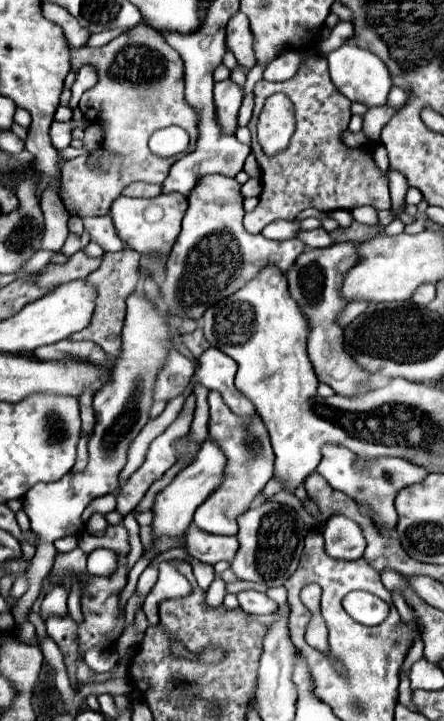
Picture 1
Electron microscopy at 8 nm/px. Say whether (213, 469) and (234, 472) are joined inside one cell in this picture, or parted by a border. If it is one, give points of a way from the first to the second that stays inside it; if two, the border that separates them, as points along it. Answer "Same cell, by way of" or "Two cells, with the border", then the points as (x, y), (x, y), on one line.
Two cells, with the border (192, 524), (197, 507), (202, 505), (205, 499), (221, 485), (223, 469), (225, 468), (225, 455), (215, 445), (215, 442), (208, 438)

